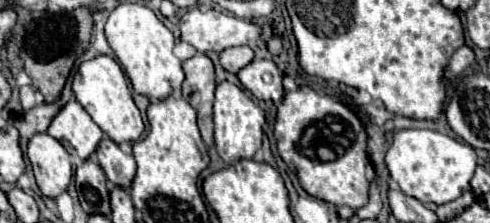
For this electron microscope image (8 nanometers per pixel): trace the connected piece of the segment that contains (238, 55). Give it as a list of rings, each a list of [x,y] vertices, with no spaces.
[[[233,47],[233,49],[225,49],[219,59],[225,71],[229,73],[239,73],[247,63],[251,63],[255,57],[255,53],[251,55],[249,47]]]

